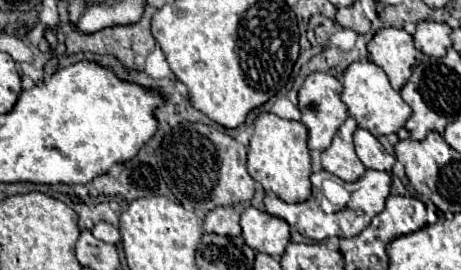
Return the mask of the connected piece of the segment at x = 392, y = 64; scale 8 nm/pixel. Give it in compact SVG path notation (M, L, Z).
M380 28L368 42L368 52L370 60L386 72L396 92L402 90L422 60L422 52L414 48L412 36L400 28Z

